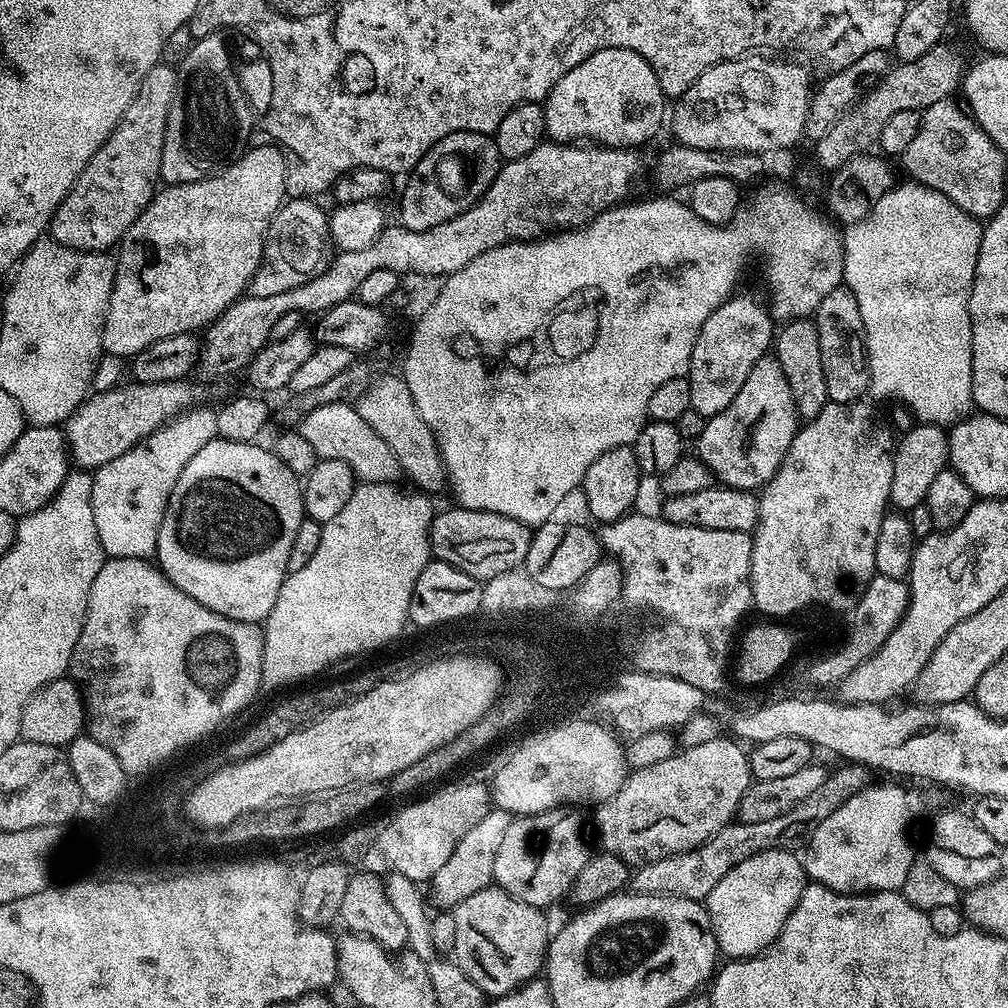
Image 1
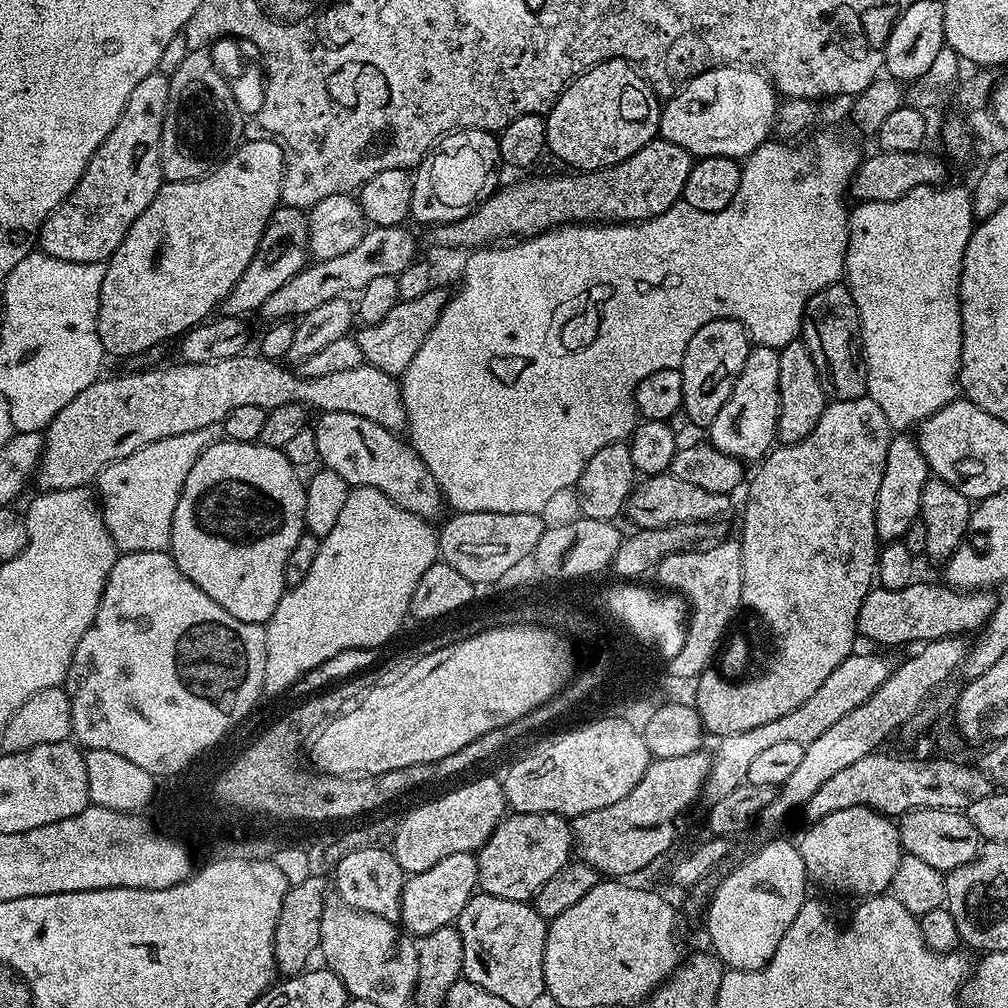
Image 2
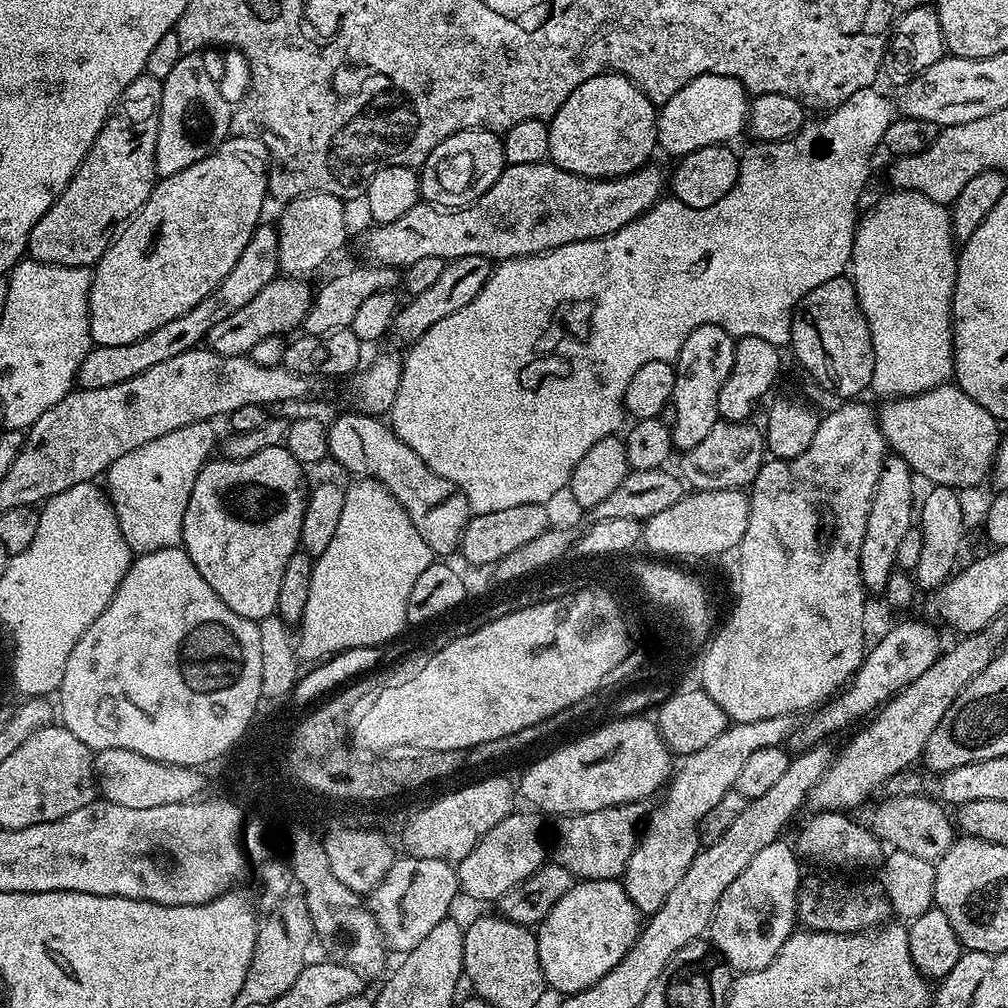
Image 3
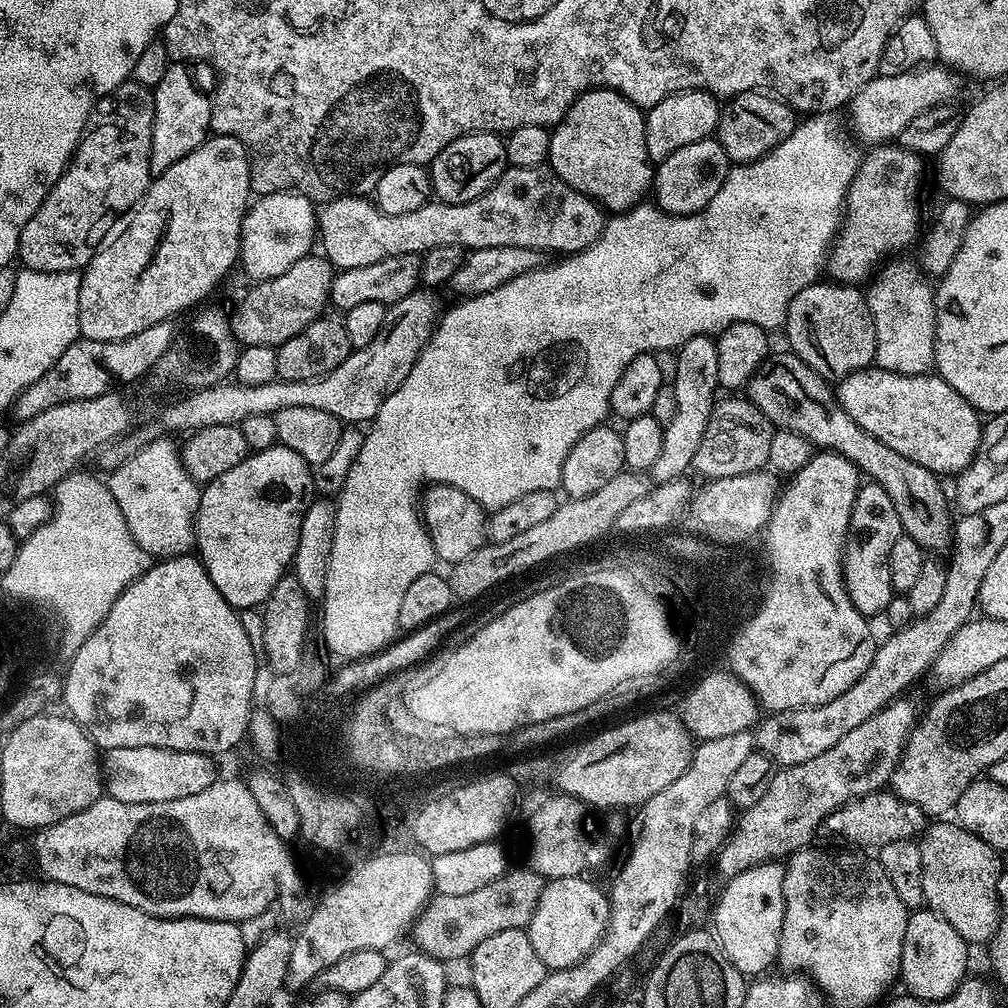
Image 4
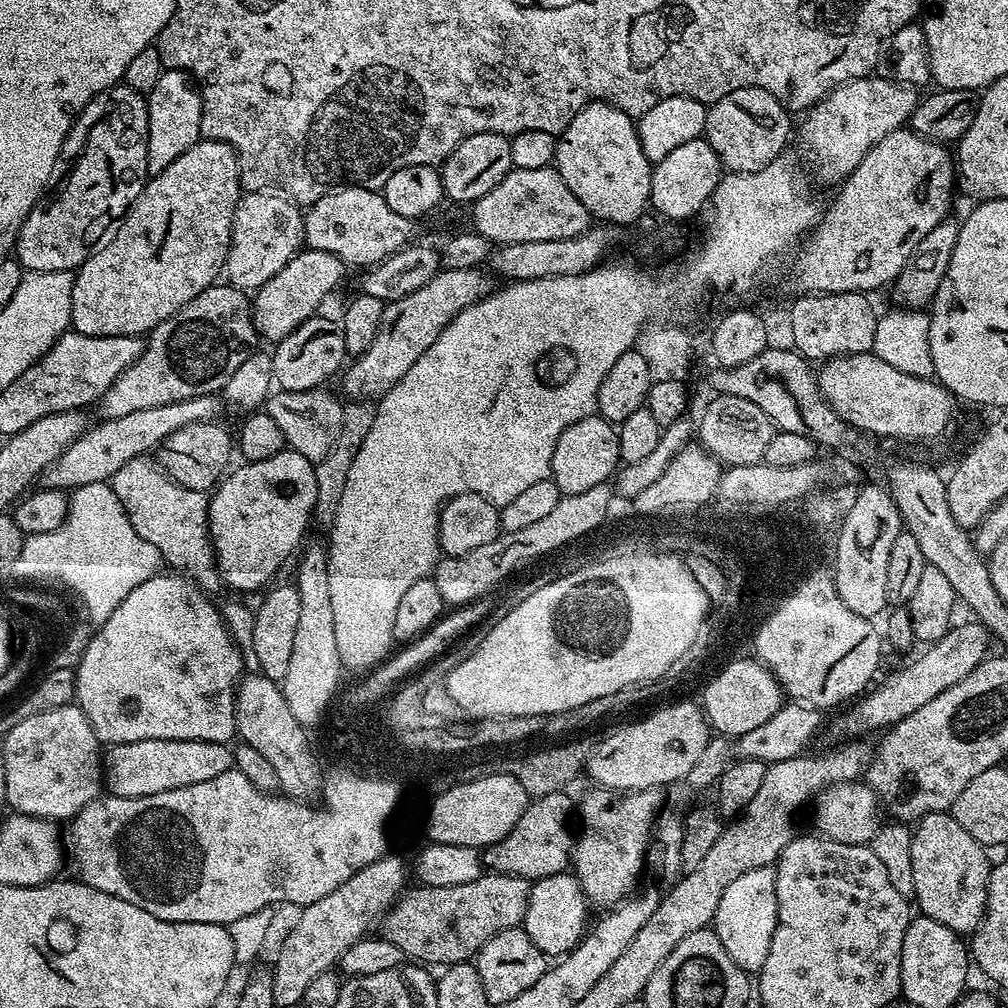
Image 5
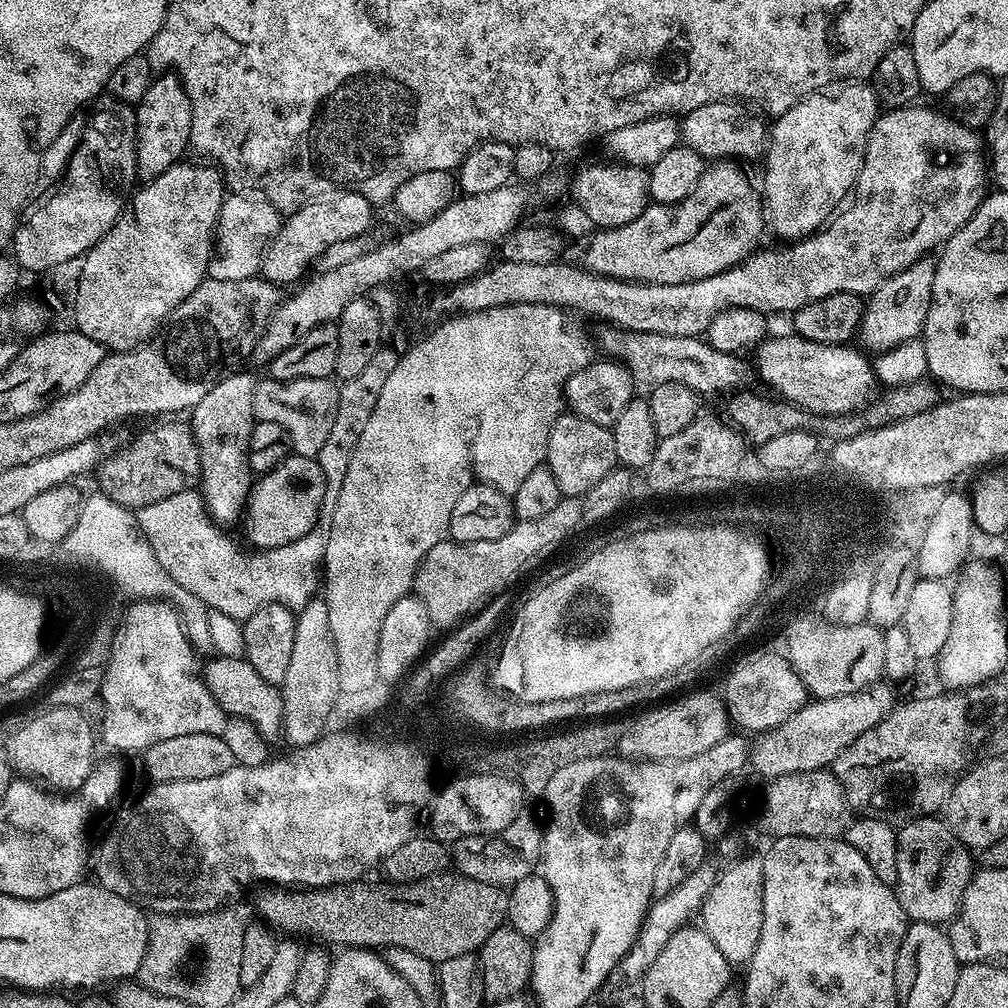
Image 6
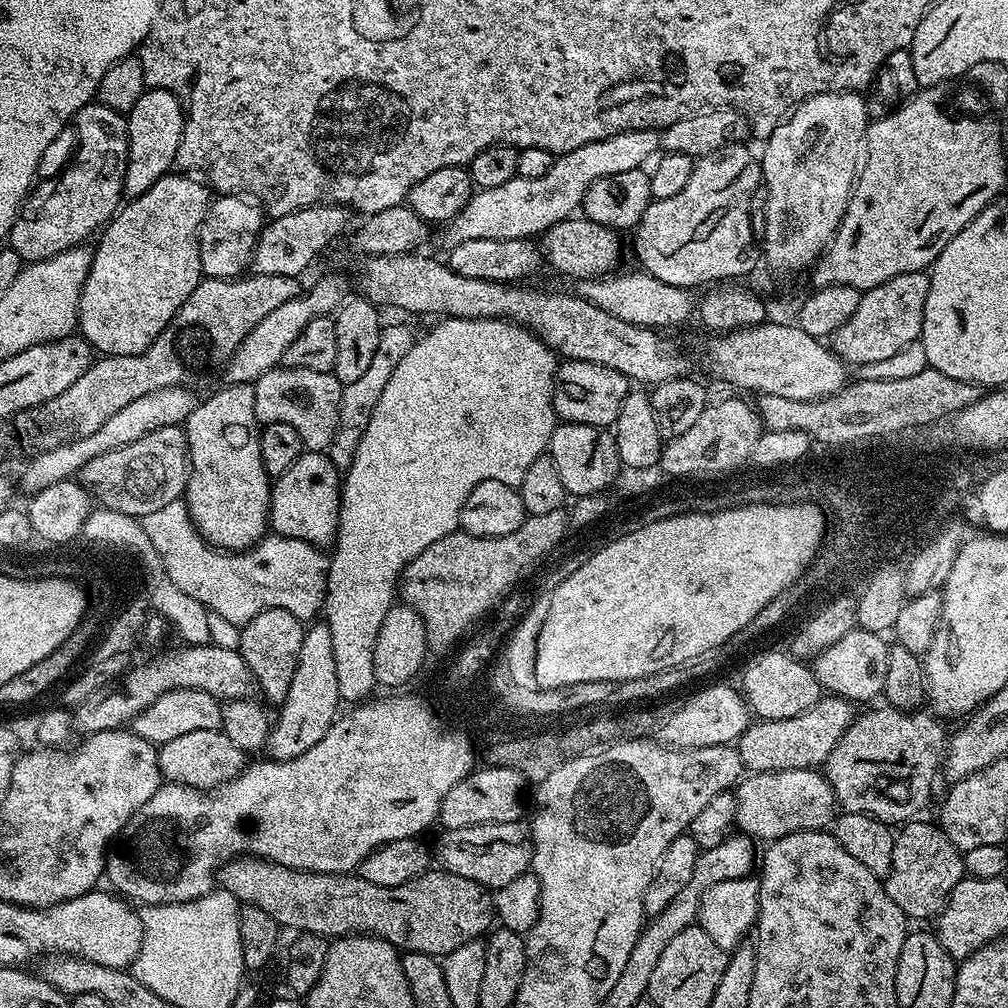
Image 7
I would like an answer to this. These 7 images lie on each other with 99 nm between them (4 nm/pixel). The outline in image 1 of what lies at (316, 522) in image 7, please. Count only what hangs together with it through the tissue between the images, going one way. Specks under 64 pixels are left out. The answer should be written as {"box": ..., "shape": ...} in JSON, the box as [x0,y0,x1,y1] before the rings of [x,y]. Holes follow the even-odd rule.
{"box":[154,438,306,624],"shape":[[[217,438],[206,442],[206,446],[202,446],[202,450],[198,450],[198,454],[194,454],[194,458],[190,458],[190,462],[186,462],[186,466],[170,494],[168,509],[162,518],[162,526],[158,532],[158,546],[154,557],[155,563],[164,576],[170,578],[178,586],[178,590],[182,590],[184,594],[190,594],[190,598],[194,598],[194,602],[202,602],[202,606],[214,610],[214,614],[222,614],[226,618],[247,624],[260,624],[268,619],[270,610],[274,610],[274,598],[278,598],[278,590],[282,590],[284,577],[290,571],[288,563],[290,562],[290,546],[294,546],[294,534],[298,534],[298,526],[302,526],[302,522],[306,518],[301,477],[295,476],[276,457],[275,451],[268,449],[267,452],[266,449],[259,448],[260,446],[256,442],[243,444]]]}

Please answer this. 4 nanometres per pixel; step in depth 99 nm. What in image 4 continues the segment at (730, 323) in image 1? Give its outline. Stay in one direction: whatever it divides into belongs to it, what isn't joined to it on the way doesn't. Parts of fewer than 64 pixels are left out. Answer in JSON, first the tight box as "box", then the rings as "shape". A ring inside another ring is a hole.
{"box":[650,336,718,485],"shape":[[[712,336],[690,338],[675,353],[676,377],[671,377],[674,394],[678,398],[678,410],[674,413],[674,422],[664,429],[662,450],[658,453],[658,462],[650,469],[650,476],[657,485],[679,481],[684,471],[689,471],[694,462],[694,454],[706,434],[706,422],[710,422],[712,406],[718,399],[718,350]]]}

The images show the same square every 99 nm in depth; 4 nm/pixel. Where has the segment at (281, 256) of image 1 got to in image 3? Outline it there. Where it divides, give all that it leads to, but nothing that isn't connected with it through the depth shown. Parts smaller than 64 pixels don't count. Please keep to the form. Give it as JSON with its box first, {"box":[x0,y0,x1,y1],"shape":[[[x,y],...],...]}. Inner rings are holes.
{"box":[76,223,280,390],"shape":[[[261,223],[254,230],[250,242],[246,242],[246,250],[242,250],[242,258],[234,262],[234,270],[222,278],[222,282],[209,296],[202,298],[194,310],[186,310],[184,316],[174,318],[174,322],[166,322],[166,326],[158,326],[146,338],[138,342],[130,342],[126,346],[93,346],[82,358],[82,366],[76,371],[76,384],[80,388],[102,390],[106,386],[118,386],[118,382],[126,382],[146,370],[150,366],[158,366],[158,362],[167,362],[176,355],[188,352],[197,347],[218,326],[218,322],[230,318],[246,302],[251,302],[257,294],[277,279],[280,259],[278,258],[278,234],[273,225]]]}

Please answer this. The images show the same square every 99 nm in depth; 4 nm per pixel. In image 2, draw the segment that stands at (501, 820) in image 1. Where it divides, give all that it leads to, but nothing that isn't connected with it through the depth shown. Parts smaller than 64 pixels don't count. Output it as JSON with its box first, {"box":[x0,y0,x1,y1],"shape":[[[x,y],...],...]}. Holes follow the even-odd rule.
{"box":[399,852,478,938],"shape":[[[470,852],[462,854],[450,854],[450,858],[442,858],[430,870],[409,875],[404,882],[404,891],[400,894],[400,918],[399,923],[405,924],[416,938],[429,936],[434,930],[455,925],[457,918],[462,914],[466,902],[474,895],[478,888],[478,862],[476,856]]]}

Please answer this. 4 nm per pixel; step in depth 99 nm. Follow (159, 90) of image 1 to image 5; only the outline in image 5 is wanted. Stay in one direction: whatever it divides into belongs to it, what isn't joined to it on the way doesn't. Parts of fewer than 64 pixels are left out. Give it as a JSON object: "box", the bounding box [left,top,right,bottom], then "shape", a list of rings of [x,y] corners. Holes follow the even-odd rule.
{"box":[14,86,150,272],"shape":[[[117,86],[111,89],[112,109],[105,114],[104,120],[100,120],[88,132],[88,141],[84,144],[84,149],[80,152],[80,157],[76,160],[76,165],[68,172],[68,177],[64,180],[64,185],[60,188],[57,196],[49,195],[47,199],[36,205],[30,210],[29,216],[24,220],[24,224],[20,227],[20,233],[16,239],[14,249],[15,259],[19,260],[21,268],[30,272],[72,272],[86,262],[86,258],[91,256],[105,240],[109,239],[110,233],[117,227],[118,222],[123,221],[128,214],[128,209],[132,207],[132,203],[142,194],[145,184],[148,183],[150,177],[148,174],[148,102],[141,93],[132,92],[126,86]]]}

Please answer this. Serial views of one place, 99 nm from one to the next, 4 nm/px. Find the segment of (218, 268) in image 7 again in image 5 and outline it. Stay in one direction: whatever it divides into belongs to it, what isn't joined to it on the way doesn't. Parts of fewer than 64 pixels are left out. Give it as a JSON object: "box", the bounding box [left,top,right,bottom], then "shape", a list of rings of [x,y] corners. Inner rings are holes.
{"box":[223,192,304,290],"shape":[[[244,192],[234,210],[232,237],[223,275],[227,283],[241,290],[261,288],[304,244],[304,212],[283,194]]]}

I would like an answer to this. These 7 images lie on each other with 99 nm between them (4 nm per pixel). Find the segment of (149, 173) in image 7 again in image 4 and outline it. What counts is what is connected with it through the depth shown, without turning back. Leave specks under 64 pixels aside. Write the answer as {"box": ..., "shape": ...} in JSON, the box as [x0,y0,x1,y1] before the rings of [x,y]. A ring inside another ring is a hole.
{"box":[150,62,212,177],"shape":[[[184,62],[169,63],[162,82],[158,82],[158,86],[152,93],[154,110],[152,111],[150,170],[152,171],[153,177],[160,176],[166,170],[170,170],[170,166],[174,166],[174,162],[178,162],[178,158],[186,158],[186,154],[190,154],[190,150],[202,146],[202,142],[208,139],[210,135],[210,129],[212,127],[212,101],[209,93],[204,93],[196,85],[195,78],[188,73],[188,67],[189,65]]]}

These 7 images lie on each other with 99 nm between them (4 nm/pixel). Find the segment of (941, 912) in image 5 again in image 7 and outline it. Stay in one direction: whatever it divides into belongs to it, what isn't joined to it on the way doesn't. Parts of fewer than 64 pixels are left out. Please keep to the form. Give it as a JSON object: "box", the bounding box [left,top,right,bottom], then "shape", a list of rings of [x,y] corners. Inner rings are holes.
{"box":[883,818,965,921],"shape":[[[916,818],[895,833],[892,865],[883,886],[890,894],[894,906],[916,921],[924,920],[927,916],[939,916],[944,911],[948,895],[965,876],[964,858],[960,849],[954,846],[954,842],[950,842],[950,838],[946,838],[946,834],[935,823],[927,824],[924,818]]]}

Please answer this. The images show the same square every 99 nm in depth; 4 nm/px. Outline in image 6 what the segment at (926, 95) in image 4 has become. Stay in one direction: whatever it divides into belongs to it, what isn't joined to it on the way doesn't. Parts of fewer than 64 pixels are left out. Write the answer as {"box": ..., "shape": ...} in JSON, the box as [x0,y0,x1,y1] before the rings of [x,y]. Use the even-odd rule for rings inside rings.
{"box":[762,82,882,241],"shape":[[[848,82],[836,91],[840,90],[833,96],[828,90],[804,96],[797,104],[792,104],[790,110],[775,117],[771,125],[766,155],[762,160],[762,204],[771,231],[773,228],[778,235],[785,236],[785,241],[811,236],[825,227],[841,207],[840,200],[847,201],[855,189],[868,136],[882,105],[871,83]]]}

